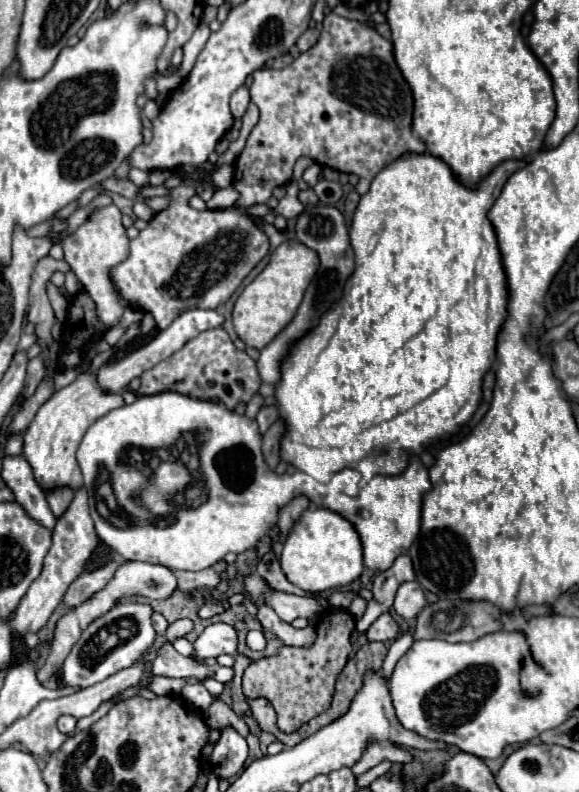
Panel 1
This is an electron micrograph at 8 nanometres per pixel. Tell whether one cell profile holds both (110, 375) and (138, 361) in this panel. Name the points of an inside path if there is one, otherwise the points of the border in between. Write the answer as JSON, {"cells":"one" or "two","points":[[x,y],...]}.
{"cells":"one","points":[[124,365]]}

